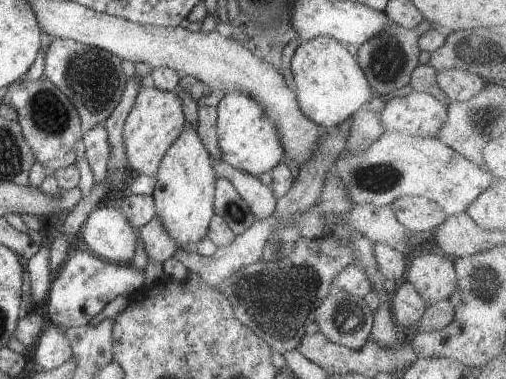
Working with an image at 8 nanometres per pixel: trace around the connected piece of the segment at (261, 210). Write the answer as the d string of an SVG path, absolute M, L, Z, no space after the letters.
M212 159L212 167L217 177L223 177L232 182L232 186L246 202L255 220L265 220L268 216L273 216L277 198L272 190L264 186L257 177L233 168L221 160Z

